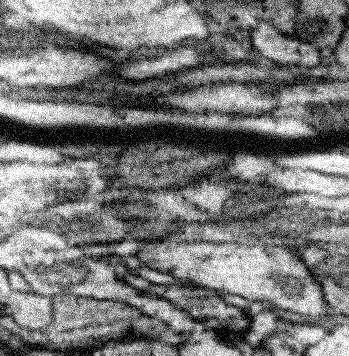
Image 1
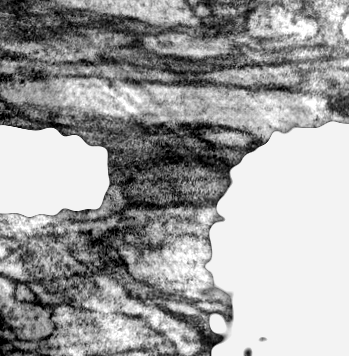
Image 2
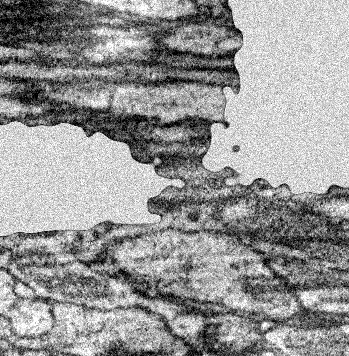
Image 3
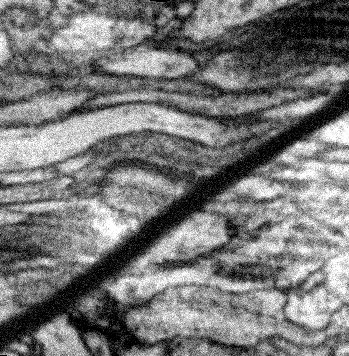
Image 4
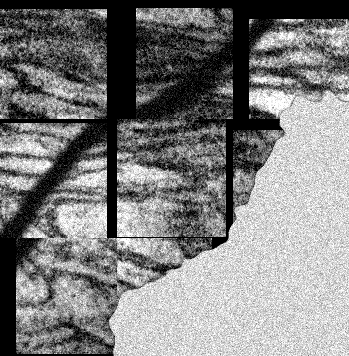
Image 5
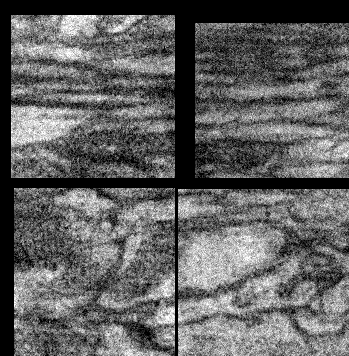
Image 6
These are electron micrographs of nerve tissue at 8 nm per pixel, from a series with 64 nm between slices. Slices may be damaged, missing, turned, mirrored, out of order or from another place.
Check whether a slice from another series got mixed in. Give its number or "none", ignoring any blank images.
none

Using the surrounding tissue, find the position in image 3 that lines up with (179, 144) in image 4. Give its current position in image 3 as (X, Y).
(188, 122)

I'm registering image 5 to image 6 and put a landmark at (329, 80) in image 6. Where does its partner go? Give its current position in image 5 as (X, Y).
(47, 75)

